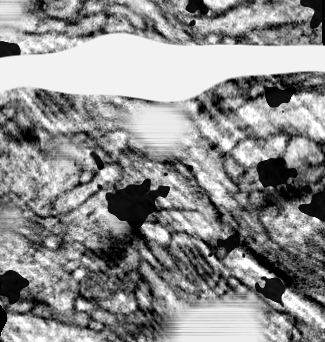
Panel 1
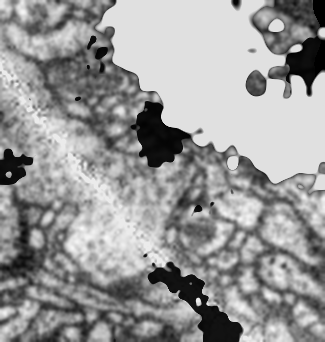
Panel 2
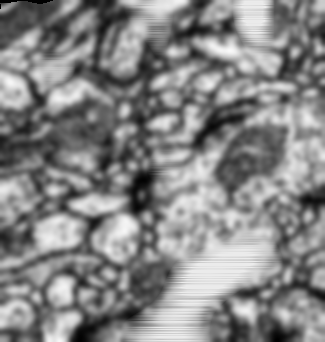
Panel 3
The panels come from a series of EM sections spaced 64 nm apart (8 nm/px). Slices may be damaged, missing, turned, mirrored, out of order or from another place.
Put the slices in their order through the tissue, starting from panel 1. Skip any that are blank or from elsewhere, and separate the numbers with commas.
1, 2, 3

